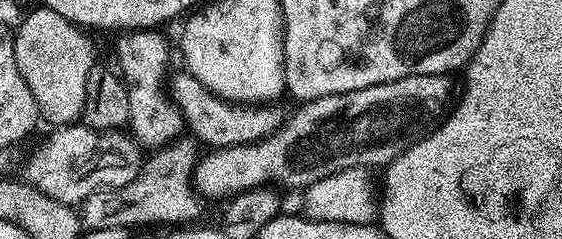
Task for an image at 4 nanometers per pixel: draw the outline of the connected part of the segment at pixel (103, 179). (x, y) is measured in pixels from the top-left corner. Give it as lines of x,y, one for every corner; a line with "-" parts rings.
65,124
53,127
51,131
52,133
29,154
22,175
27,183
32,184
42,194
60,203
80,206
90,194
102,192
105,188
121,188
136,177
135,174
126,174
120,170
94,170
96,178
92,176
92,166
86,166
86,160
92,158
92,144
96,144
96,139
87,124

